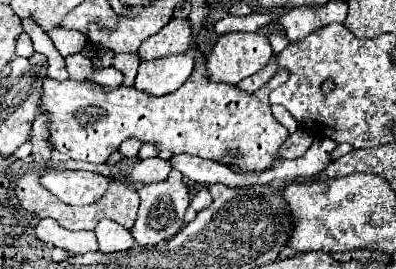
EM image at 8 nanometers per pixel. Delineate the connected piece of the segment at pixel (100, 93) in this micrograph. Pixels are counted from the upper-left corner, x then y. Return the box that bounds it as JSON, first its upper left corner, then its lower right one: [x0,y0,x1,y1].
[40,51,288,173]

